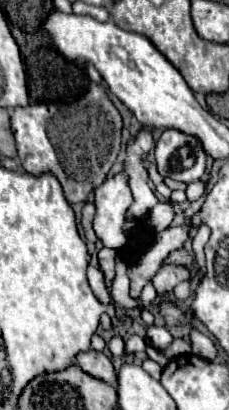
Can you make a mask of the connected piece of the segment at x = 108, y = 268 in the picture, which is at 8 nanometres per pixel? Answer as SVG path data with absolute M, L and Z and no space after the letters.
M109 248L99 250L99 266L105 274L105 284L107 286L111 286L111 282L115 278L115 256L117 256L115 250L109 250Z

